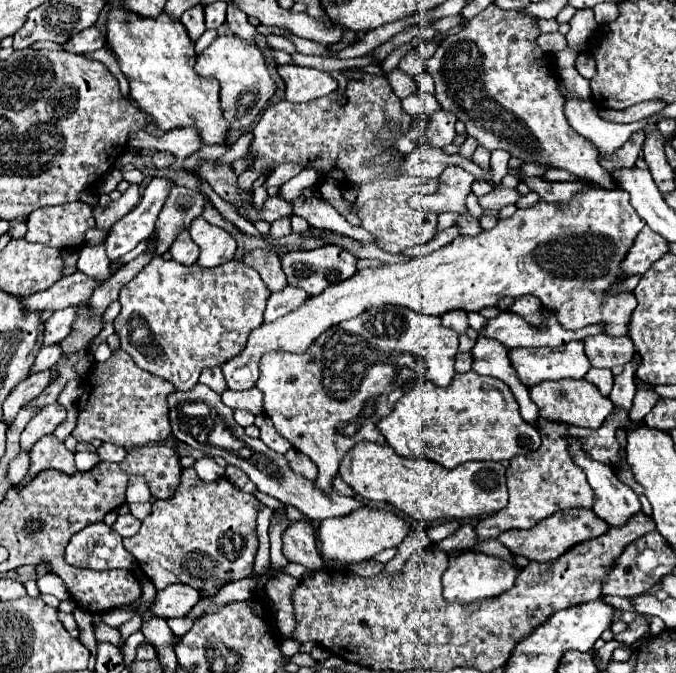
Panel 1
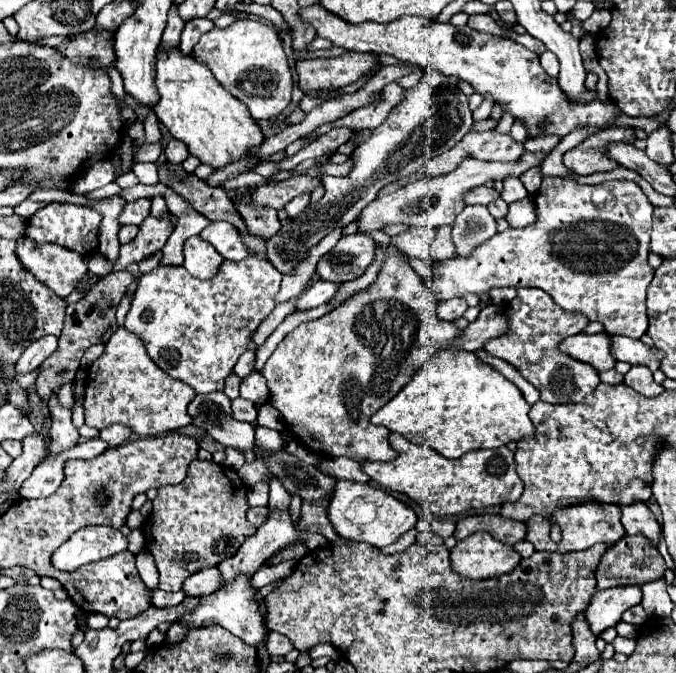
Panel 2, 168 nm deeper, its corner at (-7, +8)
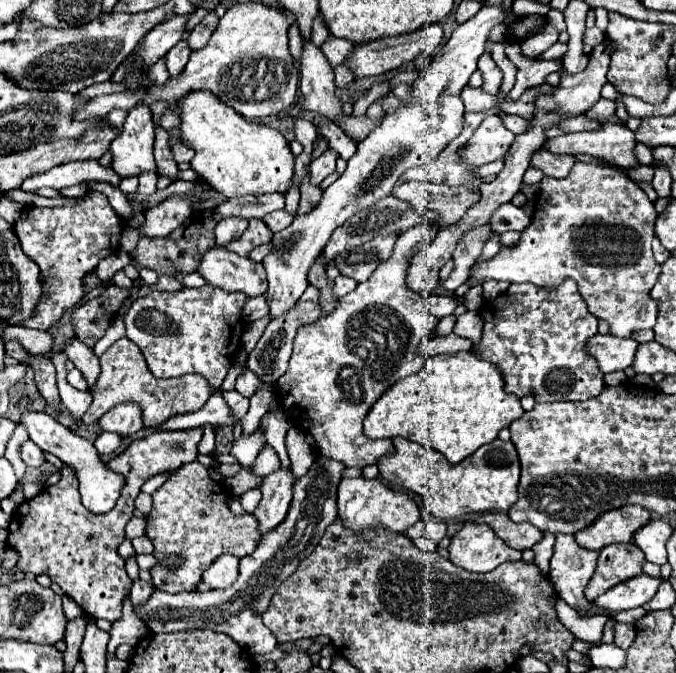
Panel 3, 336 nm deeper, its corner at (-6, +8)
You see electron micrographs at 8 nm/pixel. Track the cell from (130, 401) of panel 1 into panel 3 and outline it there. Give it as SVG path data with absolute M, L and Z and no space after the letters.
M127 336L119 338L99 360L101 360L101 374L95 380L95 384L89 388L93 402L85 412L85 416L81 418L85 426L97 424L99 418L111 408L115 408L117 404L135 402L143 414L143 428L153 430L155 426L163 424L165 420L177 414L189 414L189 412L201 410L211 396L211 386L207 386L207 382L203 382L203 378L199 378L197 374L187 374L187 376L169 378L169 380L155 378L143 358L143 352Z

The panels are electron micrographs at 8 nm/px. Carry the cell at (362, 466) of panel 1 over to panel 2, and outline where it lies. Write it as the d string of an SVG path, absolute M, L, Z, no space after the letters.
M390 434L390 446L398 452L394 460L364 462L362 470L380 486L410 496L409 499L421 507L425 516L428 511L436 518L452 517L466 510L482 510L488 506L500 506L504 502L516 502L516 498L522 494L514 454L508 446L468 452L458 460L448 460L432 448L408 442L400 434Z

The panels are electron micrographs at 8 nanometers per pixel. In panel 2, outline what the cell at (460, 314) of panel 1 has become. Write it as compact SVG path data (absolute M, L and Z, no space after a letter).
M450 298L448 302L438 302L436 314L442 320L456 320L456 318L460 318L464 314L466 308L468 308L468 304L462 298Z

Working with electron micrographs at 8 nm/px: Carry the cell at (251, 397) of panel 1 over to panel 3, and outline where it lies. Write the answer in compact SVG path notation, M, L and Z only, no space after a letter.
M247 370L247 372L243 372L243 374L237 378L235 390L237 390L239 394L243 394L245 398L249 398L249 396L257 390L257 386L259 386L259 378L257 378L251 370Z

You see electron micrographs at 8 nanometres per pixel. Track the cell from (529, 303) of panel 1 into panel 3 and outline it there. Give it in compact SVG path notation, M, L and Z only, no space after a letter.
M565 280L555 290L543 290L531 284L511 284L507 292L497 296L493 302L485 302L479 314L485 318L485 326L481 344L479 348L473 348L473 352L483 360L493 362L501 370L505 388L509 392L517 394L519 398L533 394L537 402L561 402L589 400L603 390L603 372L595 366L595 360L583 350L583 342L591 338L591 334L597 334L597 318L589 314L581 294L577 292L575 282Z

